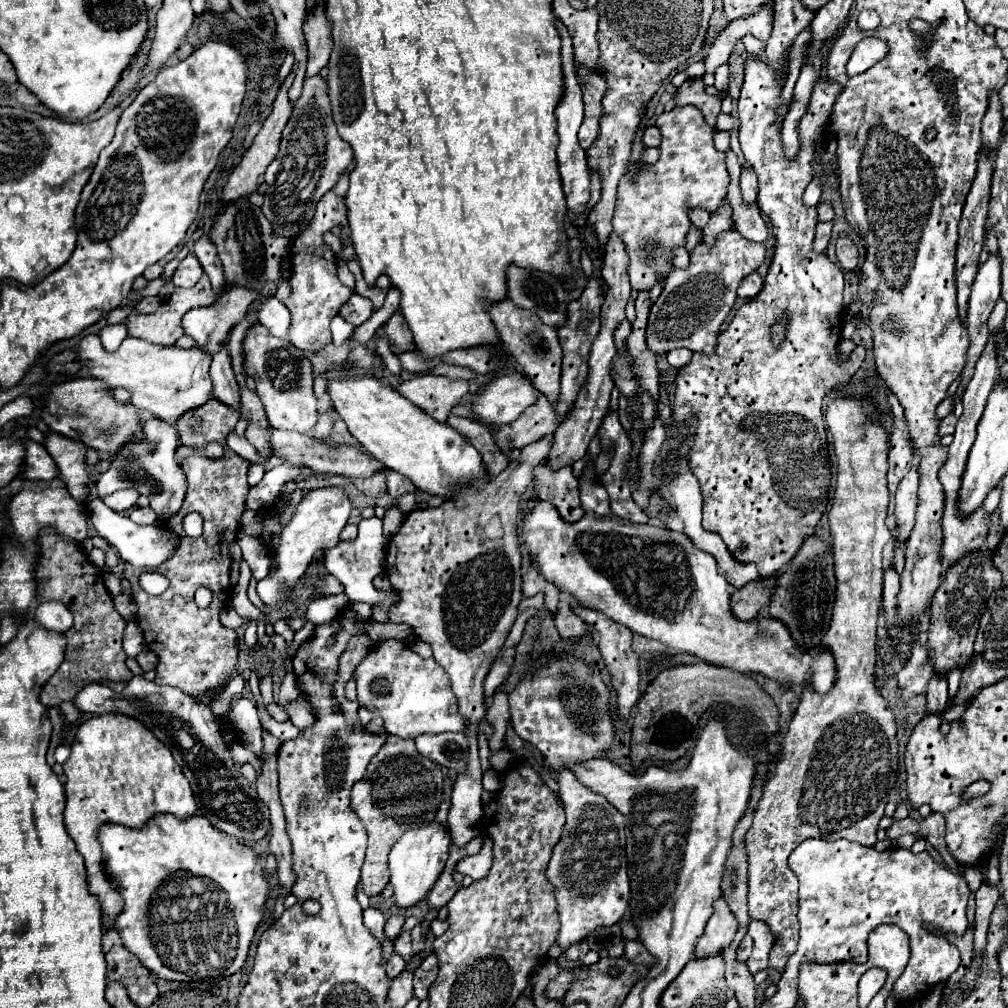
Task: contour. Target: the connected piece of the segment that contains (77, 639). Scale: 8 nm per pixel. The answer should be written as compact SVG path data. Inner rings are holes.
M52 527L40 531L38 551L40 559L36 563L36 581L42 599L68 605L76 619L74 629L66 633L66 657L54 677L42 687L40 701L46 707L60 707L64 701L72 701L72 697L76 697L76 693L80 693L80 689L88 683L100 683L104 679L128 683L132 673L126 671L126 653L122 649L126 621L114 609L112 597L102 579L102 571L90 563L80 543L60 537Z

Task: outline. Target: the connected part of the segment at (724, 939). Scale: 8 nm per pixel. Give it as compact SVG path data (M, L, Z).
M724 899L716 901L714 913L712 913L712 917L706 923L704 935L696 943L694 955L698 959L702 959L702 957L708 957L712 953L722 951L732 941L732 937L736 935L736 927L738 927L738 923L736 923L732 911L728 909L726 901Z

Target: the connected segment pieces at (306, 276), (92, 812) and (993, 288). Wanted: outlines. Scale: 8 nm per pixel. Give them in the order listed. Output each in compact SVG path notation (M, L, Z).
M328 191L316 207L314 221L302 231L302 235L290 247L290 251L292 251L292 255L290 255L290 269L292 269L290 291L292 293L284 301L284 305L290 309L290 315L294 313L296 321L302 327L292 327L292 323L290 323L288 341L306 353L314 353L314 351L326 347L328 343L332 343L330 321L332 321L332 317L338 315L340 307L352 295L352 291L340 283L338 273L336 273L336 257L322 239L324 233L328 233L332 227L346 225L346 221L348 221L346 213L348 211L346 211L344 197L336 195L334 191Z
M98 715L90 721L82 723L76 735L76 743L72 745L70 759L64 763L66 773L66 809L64 809L64 825L68 835L74 839L78 853L84 857L86 863L86 881L90 887L90 893L98 899L102 915L104 915L104 929L114 929L116 917L122 913L124 899L120 897L116 885L104 871L104 859L102 849L98 843L98 831L104 823L116 823L130 829L142 829L156 813L172 813L178 819L188 819L196 813L196 801L190 789L188 779L184 777L180 765L174 761L170 749L158 741L148 729L126 715Z
M988 253L988 261L980 265L978 275L972 285L972 295L968 301L968 317L966 325L970 331L970 349L968 349L968 363L962 373L962 383L958 393L964 391L966 383L970 381L974 373L974 365L980 359L980 353L984 351L984 345L990 337L988 329L988 317L996 301L1000 299L1000 277L1002 277L1002 265L1000 265L1000 253Z

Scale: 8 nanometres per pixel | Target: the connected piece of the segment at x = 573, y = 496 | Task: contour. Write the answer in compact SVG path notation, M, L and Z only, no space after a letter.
M546 463L538 465L534 469L534 493L538 493L542 501L556 505L560 517L568 523L578 521L584 515L578 497L578 479L572 475L570 467L552 471Z

